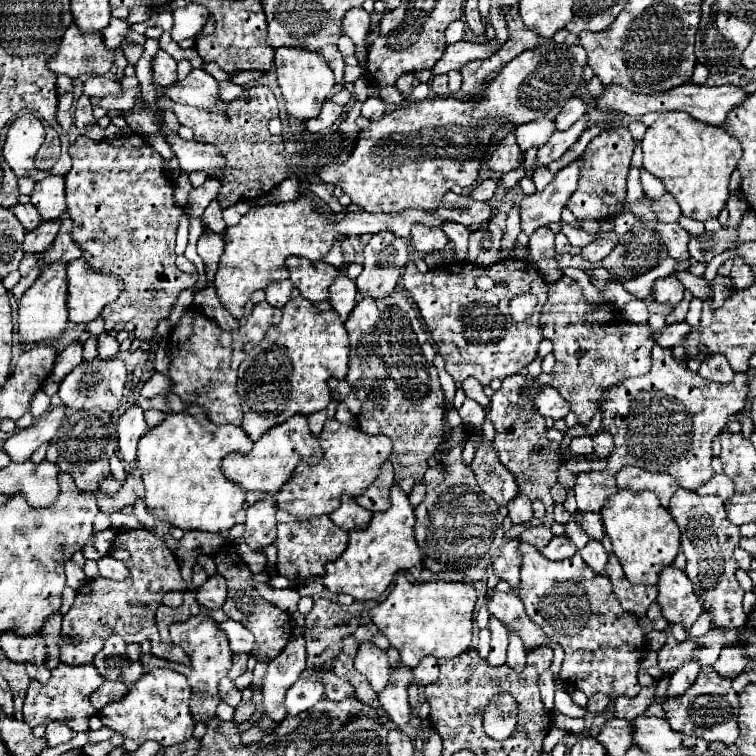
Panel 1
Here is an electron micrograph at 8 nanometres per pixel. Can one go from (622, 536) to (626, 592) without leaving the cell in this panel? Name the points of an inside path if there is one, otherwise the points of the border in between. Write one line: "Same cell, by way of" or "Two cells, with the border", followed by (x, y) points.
Two cells, with the border (613, 553), (619, 559), (626, 578), (631, 583), (656, 585)

